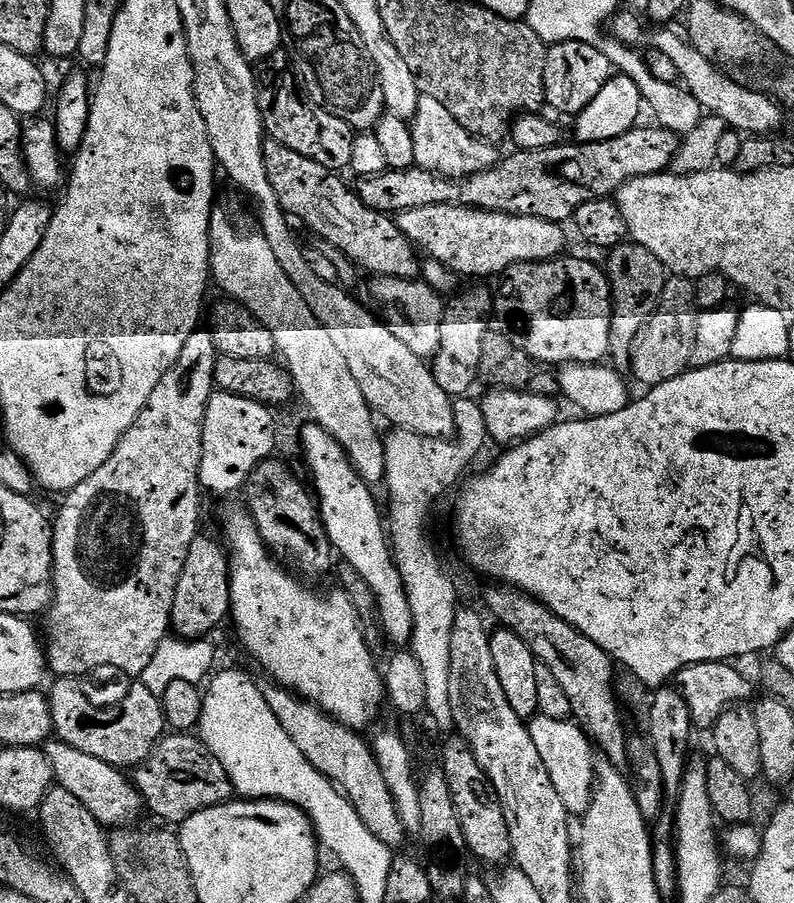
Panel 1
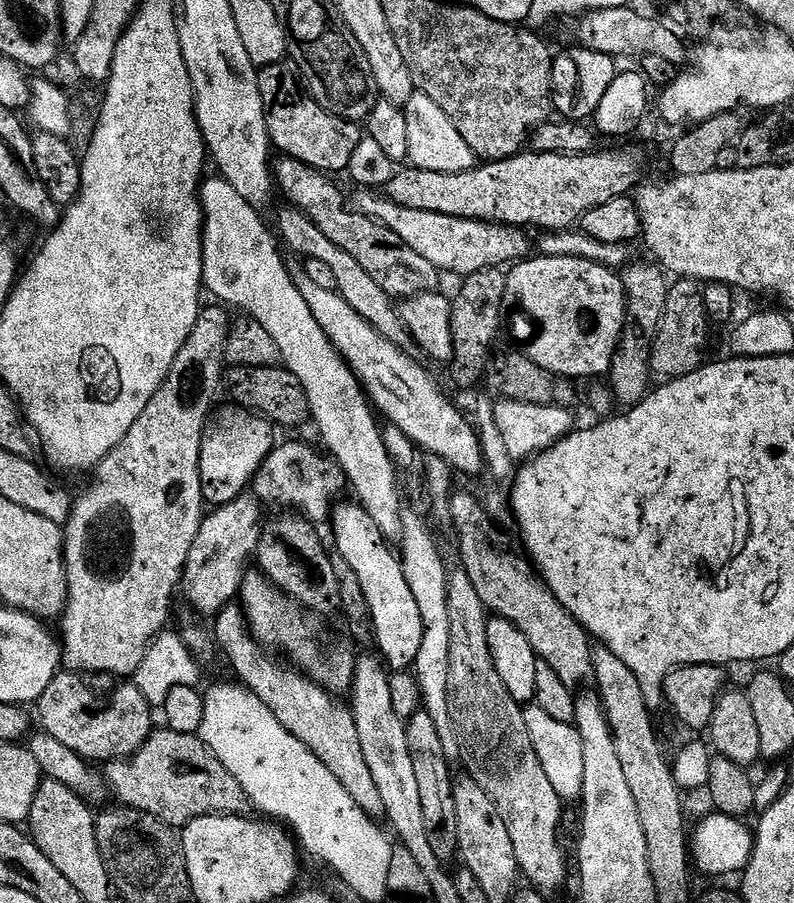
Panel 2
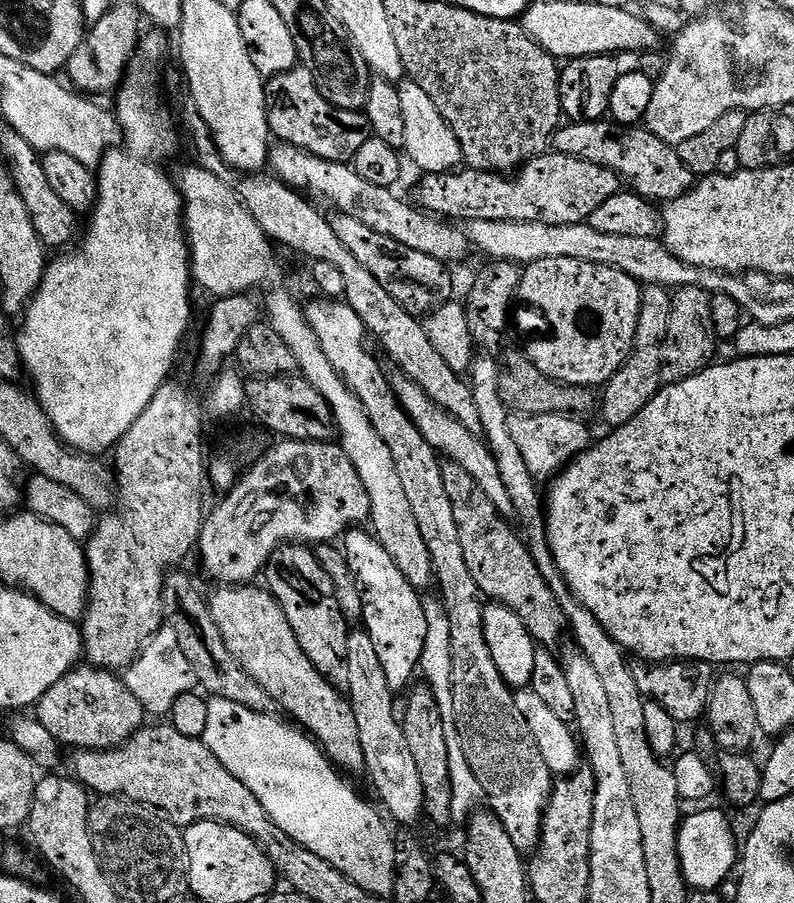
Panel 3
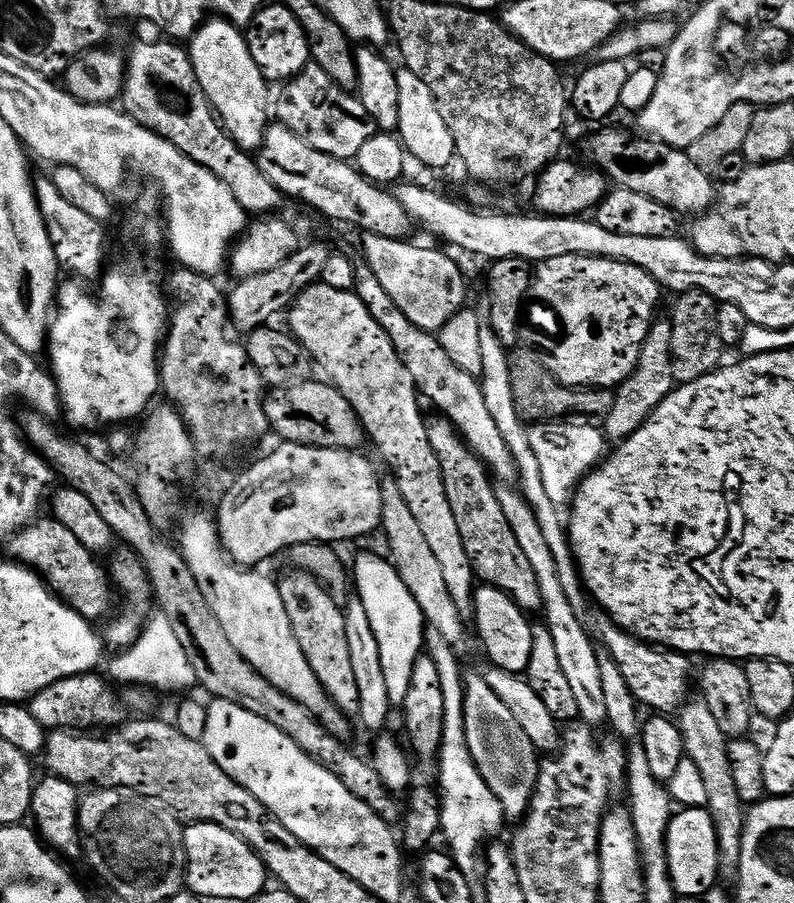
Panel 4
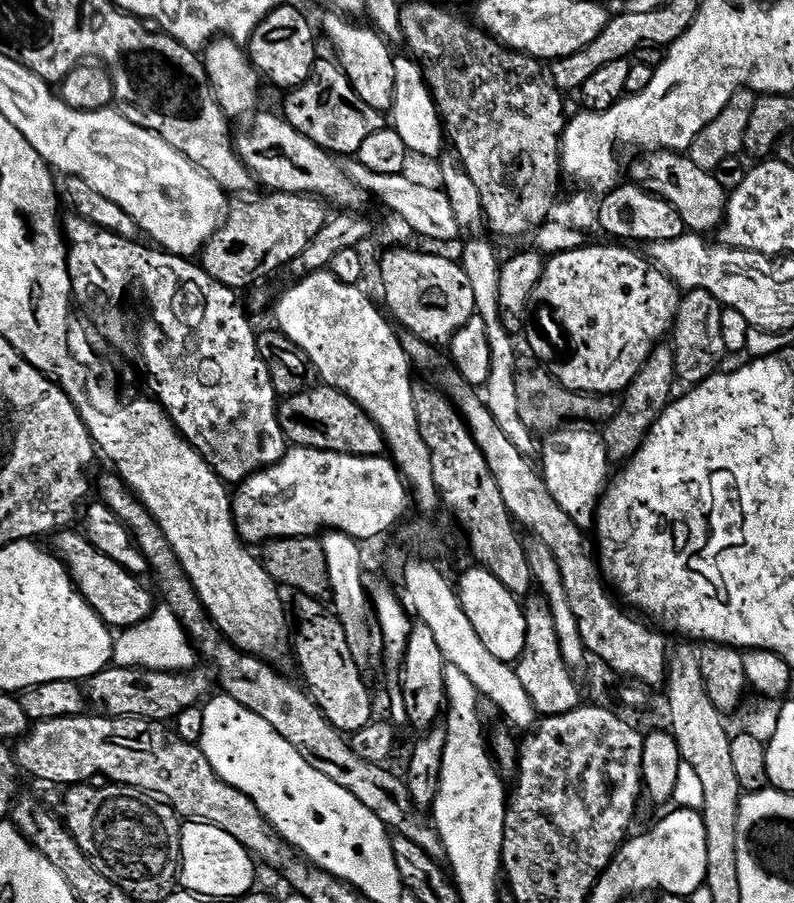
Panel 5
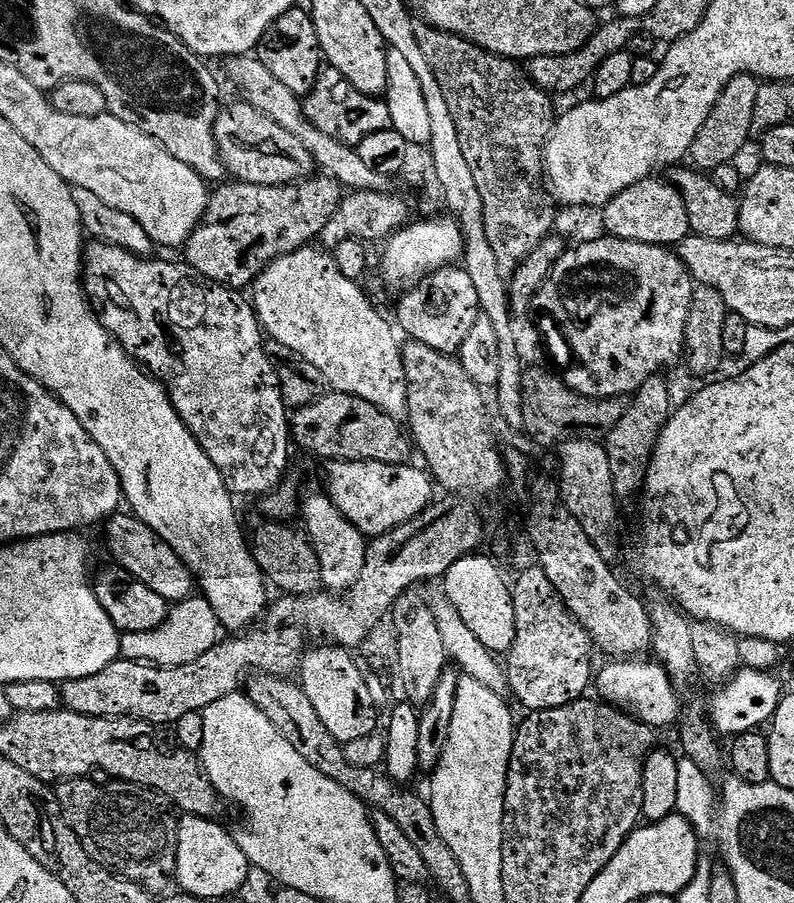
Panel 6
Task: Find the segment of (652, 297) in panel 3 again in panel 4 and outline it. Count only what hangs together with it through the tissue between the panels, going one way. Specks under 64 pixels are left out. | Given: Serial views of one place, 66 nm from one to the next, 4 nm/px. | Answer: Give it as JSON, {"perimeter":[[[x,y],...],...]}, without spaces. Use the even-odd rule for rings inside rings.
{"perimeter":[[[657,318],[652,321],[646,334],[646,342],[640,347],[635,370],[615,389],[614,406],[610,414],[602,420],[605,437],[612,442],[631,438],[675,387],[677,383],[672,369],[672,322],[668,318]]]}

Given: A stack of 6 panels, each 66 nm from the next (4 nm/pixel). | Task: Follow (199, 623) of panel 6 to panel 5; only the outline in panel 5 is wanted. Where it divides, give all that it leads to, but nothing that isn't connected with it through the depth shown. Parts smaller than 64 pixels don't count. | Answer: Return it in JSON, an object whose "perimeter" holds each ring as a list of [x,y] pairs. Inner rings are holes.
{"perimeter":[[[167,606],[153,607],[152,612],[133,628],[123,629],[112,641],[112,664],[117,668],[145,668],[151,672],[182,672],[197,667],[198,652],[182,622]]]}

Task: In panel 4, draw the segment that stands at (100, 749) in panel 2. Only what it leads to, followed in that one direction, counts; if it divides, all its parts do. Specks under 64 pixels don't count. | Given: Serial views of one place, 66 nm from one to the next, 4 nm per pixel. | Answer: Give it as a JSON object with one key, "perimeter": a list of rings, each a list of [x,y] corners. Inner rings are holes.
{"perimeter":[[[97,674],[67,676],[50,686],[46,686],[30,701],[34,718],[45,730],[111,730],[126,720],[126,709],[123,699],[112,693],[112,688]]]}

